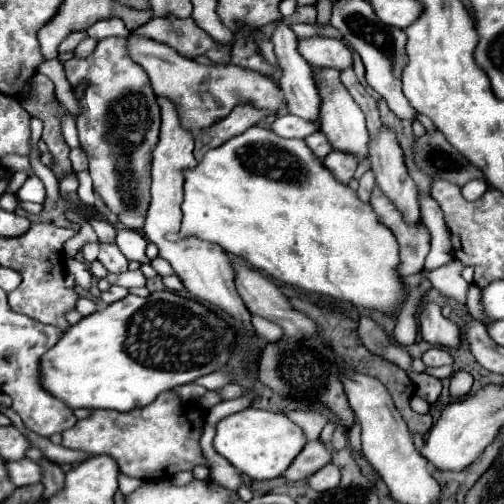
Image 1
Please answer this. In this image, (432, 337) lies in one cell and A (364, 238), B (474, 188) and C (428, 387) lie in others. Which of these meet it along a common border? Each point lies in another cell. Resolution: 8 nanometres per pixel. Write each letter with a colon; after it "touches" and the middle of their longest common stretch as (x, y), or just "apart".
A: apart
B: apart
C: apart

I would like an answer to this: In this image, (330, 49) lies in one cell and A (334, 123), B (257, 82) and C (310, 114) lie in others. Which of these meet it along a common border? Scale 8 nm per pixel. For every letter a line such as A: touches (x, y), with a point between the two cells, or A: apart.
A: touches (327, 67)
B: apart
C: touches (302, 55)

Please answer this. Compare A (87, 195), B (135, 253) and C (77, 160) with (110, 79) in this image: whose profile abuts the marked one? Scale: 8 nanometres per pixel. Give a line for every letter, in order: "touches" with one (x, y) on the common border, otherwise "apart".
A: touches (92, 180)
B: touches (133, 229)
C: touches (85, 155)

